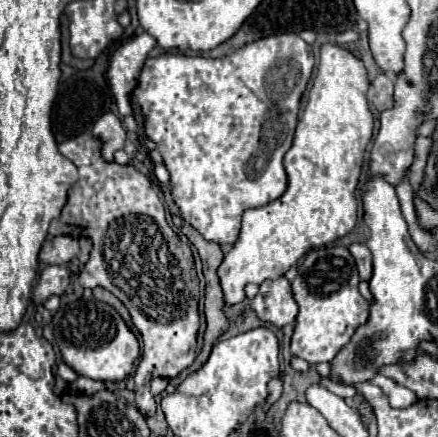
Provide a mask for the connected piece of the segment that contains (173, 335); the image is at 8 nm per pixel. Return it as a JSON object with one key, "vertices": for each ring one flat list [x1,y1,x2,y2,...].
{"vertices":[[82,133,74,139,60,143,60,153,78,167,80,179,70,189,68,203,64,205,60,219,52,221,50,237,86,235,92,239,94,247,92,247,88,263,84,265,84,271,80,271,78,275,78,283,88,289,94,289,94,287,108,289,130,311,132,323,138,329,144,343,140,363,134,375,136,407,146,417,152,417,156,413,156,403,150,393,150,381,156,377,180,375,184,369,192,365,196,357,196,333,198,333,198,323,200,323,200,313,198,313,200,293,198,293,198,275,196,275,192,251,186,243,180,241,174,229,166,223,164,205,160,197,156,195,156,191,152,189,152,181,134,165,118,165,116,161,106,161,102,157,102,143,94,135]]}

